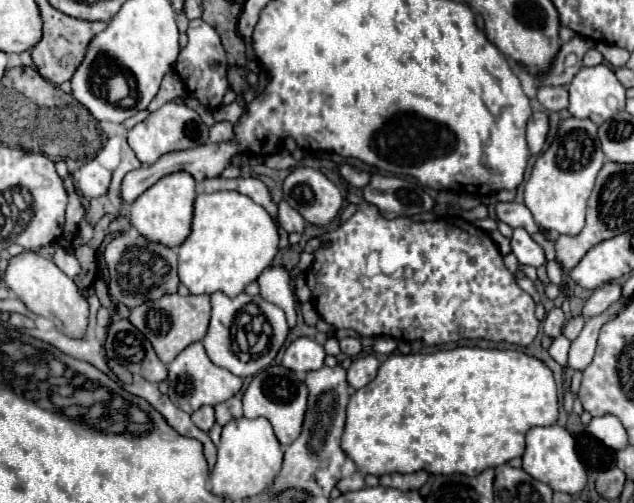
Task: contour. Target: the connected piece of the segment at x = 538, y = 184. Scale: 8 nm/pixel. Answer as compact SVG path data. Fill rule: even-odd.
M568 117L558 125L558 133L550 147L536 159L524 185L524 201L534 221L552 233L580 233L584 227L586 201L592 193L594 179L604 165L598 127L588 119Z

